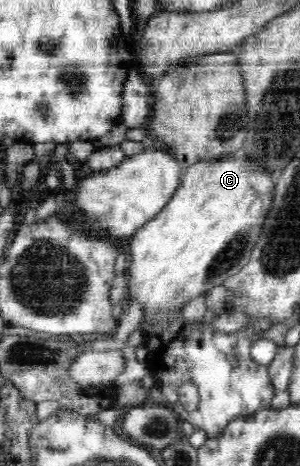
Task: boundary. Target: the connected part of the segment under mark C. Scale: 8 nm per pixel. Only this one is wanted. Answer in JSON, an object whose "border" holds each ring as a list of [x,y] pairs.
{"border":[[[241,150],[218,159],[216,164],[202,161],[190,166],[184,169],[180,180],[181,184],[163,211],[146,222],[131,238],[128,290],[132,302],[138,300],[144,308],[172,310],[222,285],[226,278],[236,276],[250,260],[250,254],[260,239],[263,221],[274,201],[275,184],[271,174],[259,172],[259,168],[244,161]]]}

